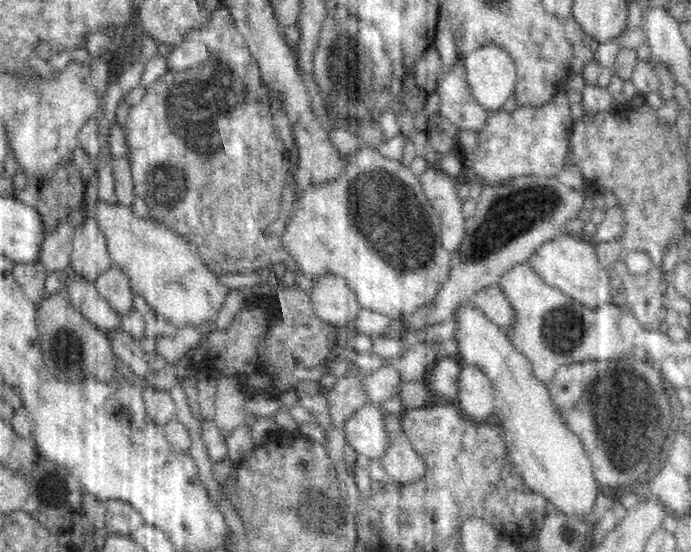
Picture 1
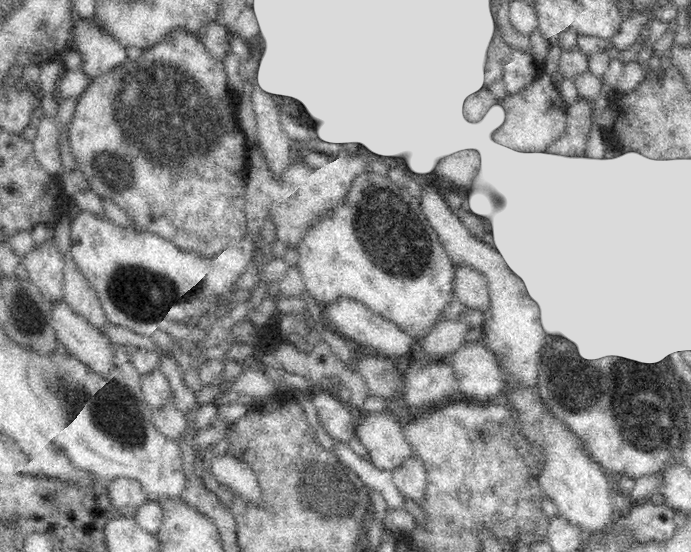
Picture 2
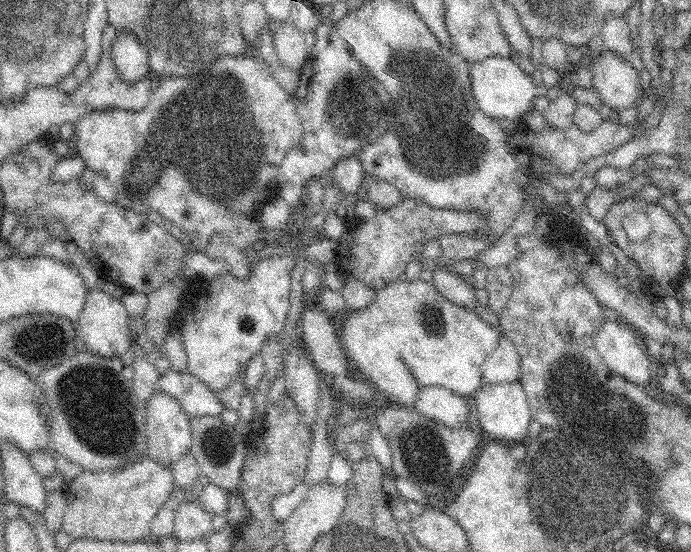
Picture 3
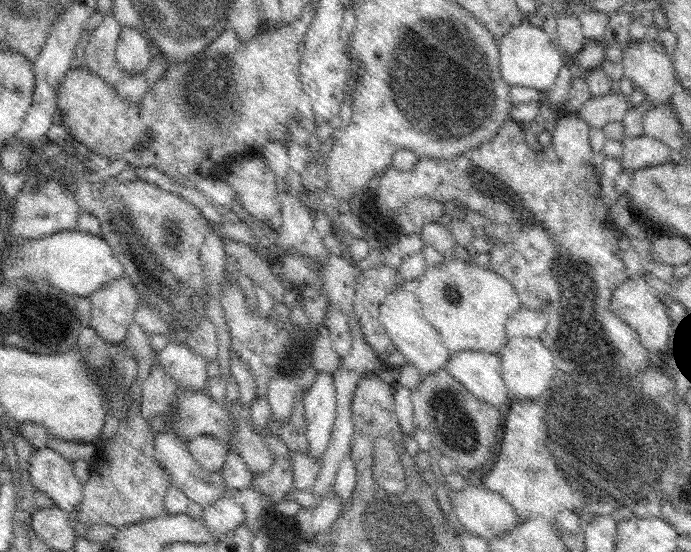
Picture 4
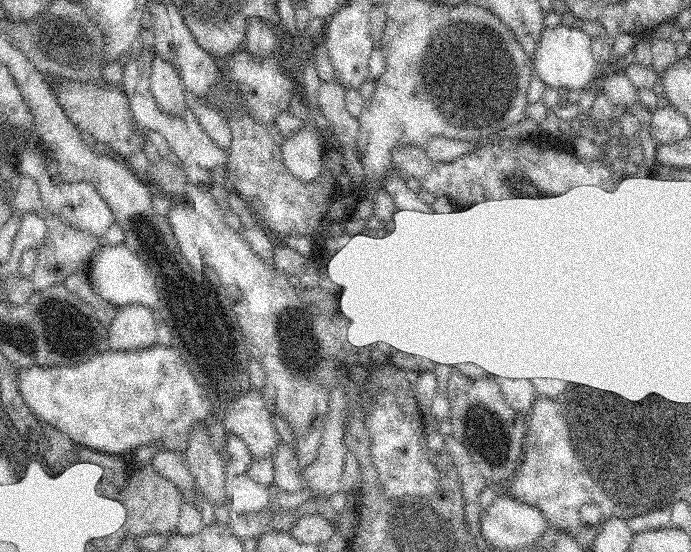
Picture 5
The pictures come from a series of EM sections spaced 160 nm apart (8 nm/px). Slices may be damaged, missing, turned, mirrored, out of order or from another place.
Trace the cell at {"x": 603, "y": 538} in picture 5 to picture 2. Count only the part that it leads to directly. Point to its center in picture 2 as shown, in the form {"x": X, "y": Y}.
{"x": 566, "y": 539}

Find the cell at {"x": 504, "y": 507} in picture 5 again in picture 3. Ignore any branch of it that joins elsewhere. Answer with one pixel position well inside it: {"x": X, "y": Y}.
{"x": 437, "y": 531}

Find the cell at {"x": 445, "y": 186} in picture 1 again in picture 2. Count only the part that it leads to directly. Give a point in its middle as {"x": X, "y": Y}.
{"x": 526, "y": 316}

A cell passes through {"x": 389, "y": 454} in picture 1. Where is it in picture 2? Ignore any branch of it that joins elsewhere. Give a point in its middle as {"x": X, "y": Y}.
{"x": 411, "y": 479}

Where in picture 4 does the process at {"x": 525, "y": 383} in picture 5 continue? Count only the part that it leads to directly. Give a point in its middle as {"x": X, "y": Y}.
{"x": 480, "y": 373}

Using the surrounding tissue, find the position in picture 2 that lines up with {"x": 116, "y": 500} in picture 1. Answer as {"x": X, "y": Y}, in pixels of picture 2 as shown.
{"x": 110, "y": 484}

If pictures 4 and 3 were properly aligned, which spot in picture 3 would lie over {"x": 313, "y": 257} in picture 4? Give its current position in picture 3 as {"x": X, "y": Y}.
{"x": 303, "y": 288}

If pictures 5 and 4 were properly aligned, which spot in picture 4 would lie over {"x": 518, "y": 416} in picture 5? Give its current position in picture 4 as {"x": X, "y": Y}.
{"x": 500, "y": 414}

